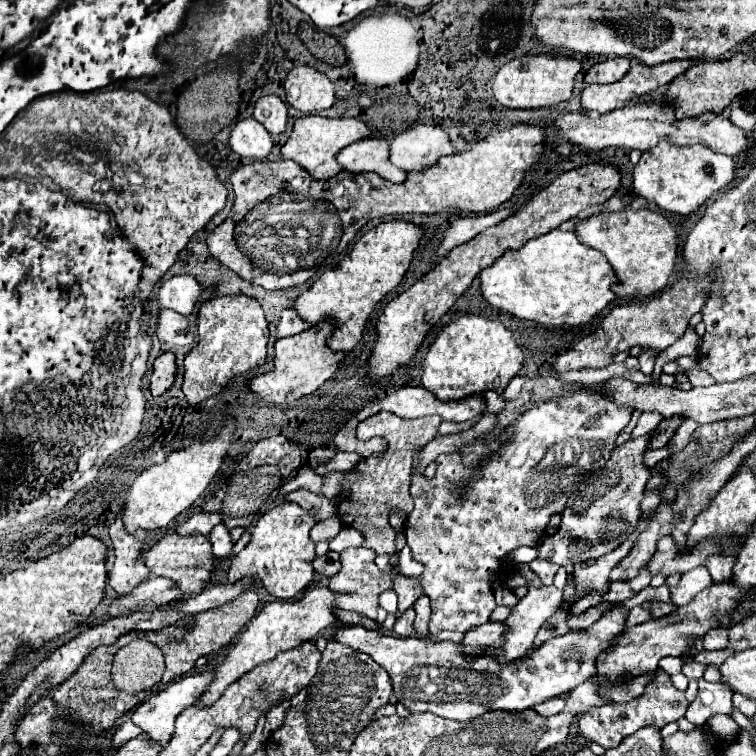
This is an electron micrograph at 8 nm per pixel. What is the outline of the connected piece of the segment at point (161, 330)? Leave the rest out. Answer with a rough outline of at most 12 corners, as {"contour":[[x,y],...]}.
{"contour":[[172,310],[158,312],[160,342],[186,346],[194,340],[188,320]]}

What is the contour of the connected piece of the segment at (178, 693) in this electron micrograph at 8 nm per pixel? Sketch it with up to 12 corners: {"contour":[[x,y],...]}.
{"contour":[[216,670],[186,674],[142,702],[132,722],[160,746]]}

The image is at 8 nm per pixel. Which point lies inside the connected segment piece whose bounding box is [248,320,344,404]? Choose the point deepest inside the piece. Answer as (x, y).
(302, 363)

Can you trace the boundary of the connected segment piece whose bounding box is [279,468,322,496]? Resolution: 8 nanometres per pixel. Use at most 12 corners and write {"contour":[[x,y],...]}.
{"contour":[[300,468],[284,482],[279,493],[286,496],[296,488],[318,492],[322,478],[314,470]]}

